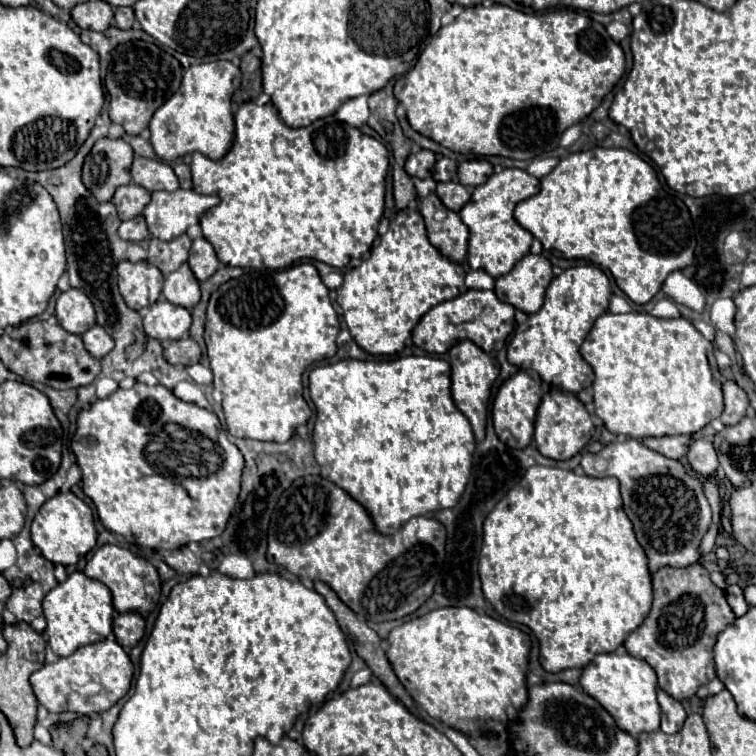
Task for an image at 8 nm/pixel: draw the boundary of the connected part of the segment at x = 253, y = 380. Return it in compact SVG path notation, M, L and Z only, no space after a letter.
M310 263L282 271L248 271L220 285L208 301L204 341L214 373L214 389L222 393L222 409L230 435L284 443L294 435L298 425L306 425L310 409L302 397L302 373L308 363L312 365L336 355L338 333L340 323L330 301L330 291Z

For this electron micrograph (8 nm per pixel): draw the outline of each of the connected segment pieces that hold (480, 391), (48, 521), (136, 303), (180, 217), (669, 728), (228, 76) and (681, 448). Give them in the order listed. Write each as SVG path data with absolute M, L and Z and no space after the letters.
M460 341L448 351L448 359L452 365L452 399L456 407L468 417L472 423L472 431L476 441L484 441L484 427L486 427L486 415L488 415L488 399L490 399L490 387L494 379L500 373L500 365L496 359L486 355L480 347L476 347L470 341Z
M58 493L50 497L32 521L32 541L40 553L60 565L74 565L96 545L96 529L92 509L74 493Z
M120 261L116 269L118 269L120 293L130 309L140 311L142 307L148 307L158 301L164 279L154 265L146 261L138 263Z
M192 189L178 191L154 191L152 201L144 209L144 219L152 237L170 241L182 233L190 225L200 221L200 215L210 207L218 205L218 195L202 195Z
M658 689L658 703L660 703L660 709L662 709L660 729L664 733L676 733L682 727L684 719L686 719L684 707L680 705L680 701L676 701L674 697L670 697L662 689Z
M230 61L192 65L184 71L180 89L156 109L150 121L150 143L162 161L174 161L188 153L202 153L208 159L222 159L234 139L232 93L240 87L240 69Z
M674 435L674 437L646 437L642 443L650 447L656 453L662 453L668 459L680 459L688 451L688 441L690 437L684 435Z

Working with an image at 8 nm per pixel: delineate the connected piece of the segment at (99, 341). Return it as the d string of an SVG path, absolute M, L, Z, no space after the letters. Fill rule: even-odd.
M94 325L90 331L86 331L82 335L82 341L84 341L84 347L90 355L94 355L96 359L102 359L104 355L108 355L114 347L114 341L112 337L100 327L100 325Z

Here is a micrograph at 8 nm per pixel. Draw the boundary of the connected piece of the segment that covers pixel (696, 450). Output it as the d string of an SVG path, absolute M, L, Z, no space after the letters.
M704 439L692 441L690 451L688 451L688 461L690 461L692 469L698 471L704 477L712 477L714 471L718 469L716 451L714 451L712 443L710 441L704 441Z

